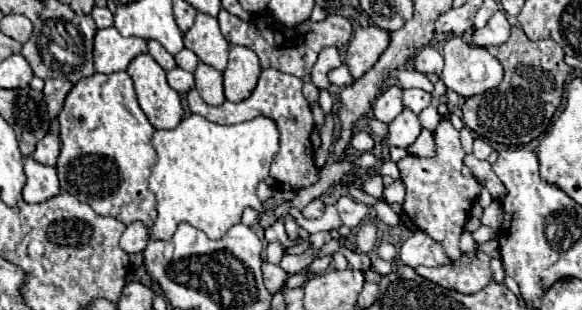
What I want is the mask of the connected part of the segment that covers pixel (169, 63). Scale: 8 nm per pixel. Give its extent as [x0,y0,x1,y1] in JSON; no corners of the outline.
[149,40,177,70]

